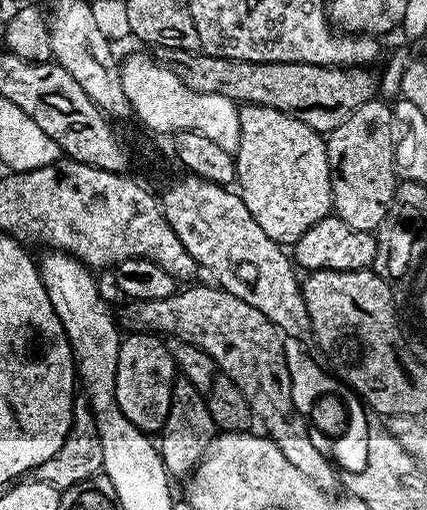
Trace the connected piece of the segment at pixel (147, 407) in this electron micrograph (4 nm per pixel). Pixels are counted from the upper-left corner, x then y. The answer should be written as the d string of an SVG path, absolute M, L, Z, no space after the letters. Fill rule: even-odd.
M133 333L120 342L118 351L118 375L116 376L116 398L122 415L134 423L143 433L159 434L170 411L172 383L178 376L169 346L159 336L151 333Z

